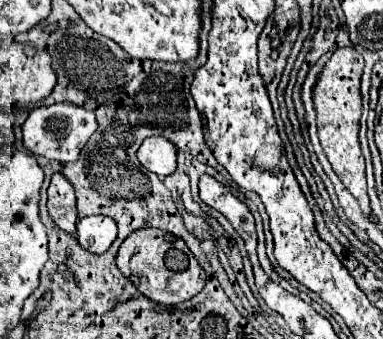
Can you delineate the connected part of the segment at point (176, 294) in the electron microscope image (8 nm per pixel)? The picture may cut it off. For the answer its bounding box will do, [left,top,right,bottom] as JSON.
[117,228,207,306]

